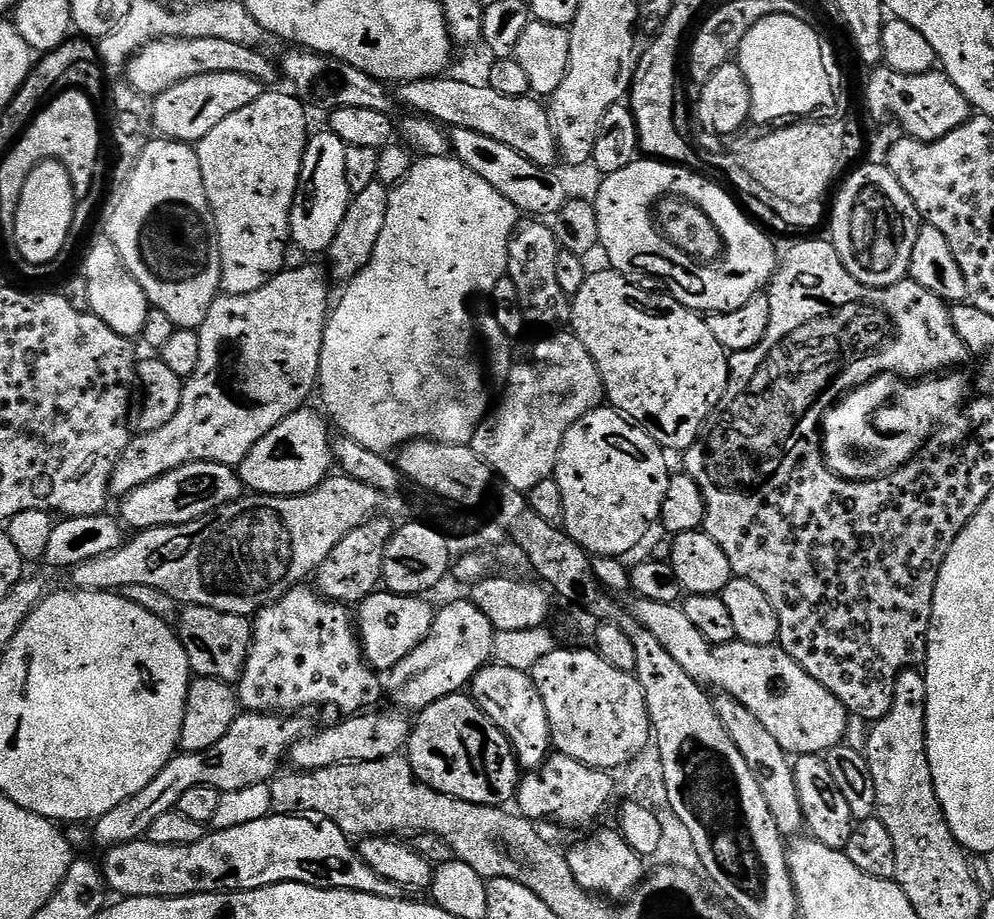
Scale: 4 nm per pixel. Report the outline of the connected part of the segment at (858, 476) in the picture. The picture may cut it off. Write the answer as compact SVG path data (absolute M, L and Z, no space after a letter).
M960 370L927 378L885 374L867 380L840 397L825 414L822 421L824 462L843 480L879 480L888 476L903 468L949 417L965 407L967 396L968 380Z

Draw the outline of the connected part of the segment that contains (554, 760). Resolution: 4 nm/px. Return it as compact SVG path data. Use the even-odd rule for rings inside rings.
M549 755L538 772L527 773L520 781L514 801L519 815L533 821L561 820L564 824L588 824L596 820L618 796L618 784L608 770L591 768L569 756Z

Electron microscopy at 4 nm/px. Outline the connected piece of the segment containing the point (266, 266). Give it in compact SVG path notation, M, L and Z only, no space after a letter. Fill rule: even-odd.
M276 90L261 91L260 97L250 102L250 106L242 106L238 114L230 114L230 118L218 122L218 126L195 145L206 198L216 223L222 262L220 287L230 296L254 294L254 290L266 286L266 282L285 271L284 255L290 249L290 214L310 131L305 105L287 91L272 91Z

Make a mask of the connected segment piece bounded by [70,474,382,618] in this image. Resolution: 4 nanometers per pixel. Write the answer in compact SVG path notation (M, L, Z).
M343 474L329 475L324 481L313 490L301 496L262 496L259 494L248 494L243 498L236 500L232 504L227 504L212 512L209 516L198 518L189 524L175 524L174 526L166 526L165 528L145 528L137 531L136 536L129 539L116 552L106 554L102 558L90 558L90 562L82 562L77 568L71 569L72 576L71 587L76 590L85 592L111 592L119 590L122 586L158 586L158 590L166 590L166 594L170 594L175 600L179 600L181 605L191 606L197 604L203 608L210 610L218 610L226 614L234 614L235 616L255 617L256 613L261 612L266 606L270 606L274 602L278 602L291 588L299 588L305 583L304 580L320 571L322 562L326 562L326 558L330 554L330 550L334 550L334 546L338 546L338 542L342 542L342 538L346 538L346 534L350 534L350 530L354 530L358 526L369 523L377 515L376 512L380 508L381 493L376 492L370 486L362 486L362 482L358 482L354 478Z

